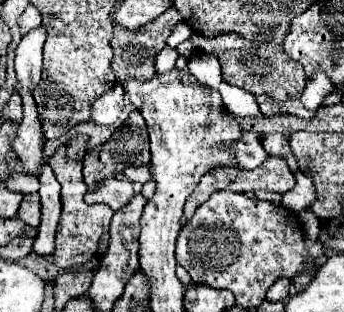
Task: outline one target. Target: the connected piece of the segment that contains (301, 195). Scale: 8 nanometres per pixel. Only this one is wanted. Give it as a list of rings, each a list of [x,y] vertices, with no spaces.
[[[294,173],[296,185],[282,195],[282,205],[290,211],[302,211],[308,209],[310,203],[316,199],[316,189],[312,179],[308,179],[304,173]]]

